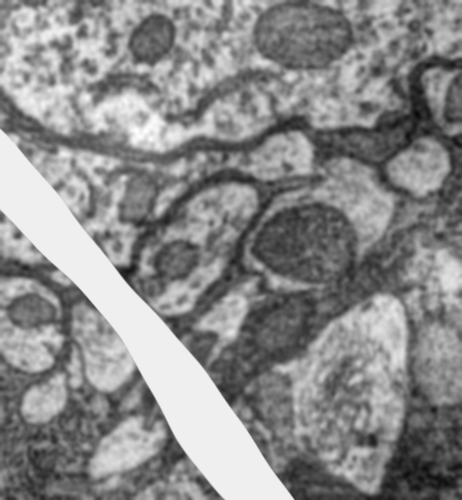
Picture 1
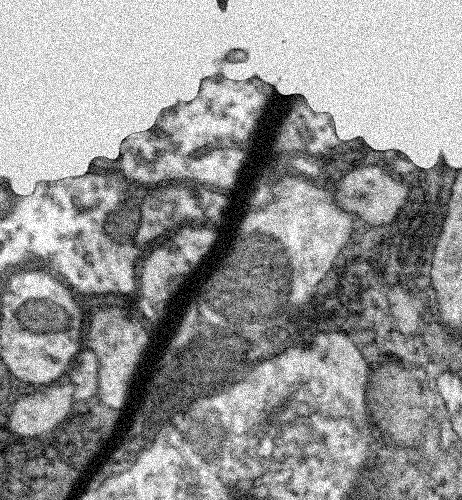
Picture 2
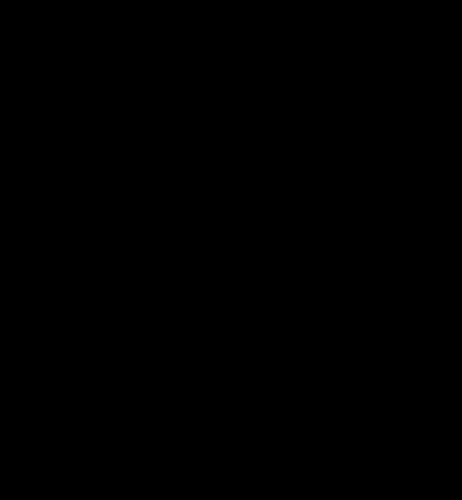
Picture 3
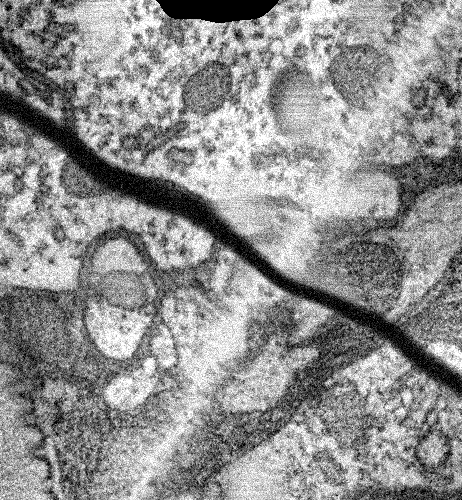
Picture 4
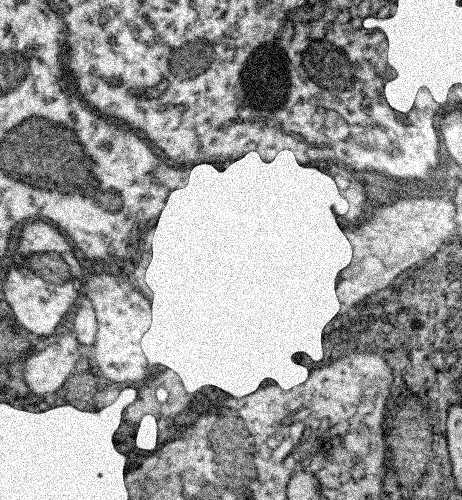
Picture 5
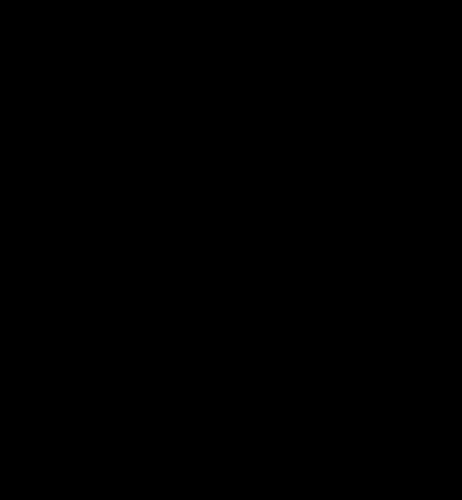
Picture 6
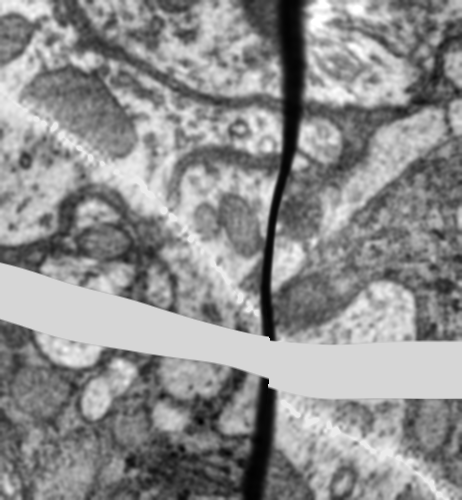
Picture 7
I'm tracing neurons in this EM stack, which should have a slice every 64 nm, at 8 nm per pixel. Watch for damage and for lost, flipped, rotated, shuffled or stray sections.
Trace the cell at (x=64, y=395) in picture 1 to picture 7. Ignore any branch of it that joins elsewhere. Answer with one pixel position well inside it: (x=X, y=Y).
(x=101, y=394)

